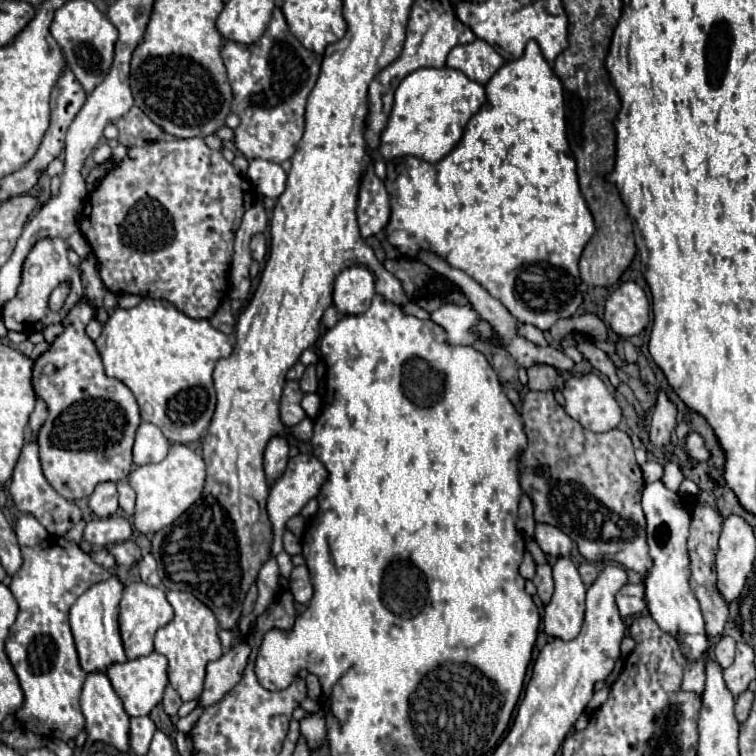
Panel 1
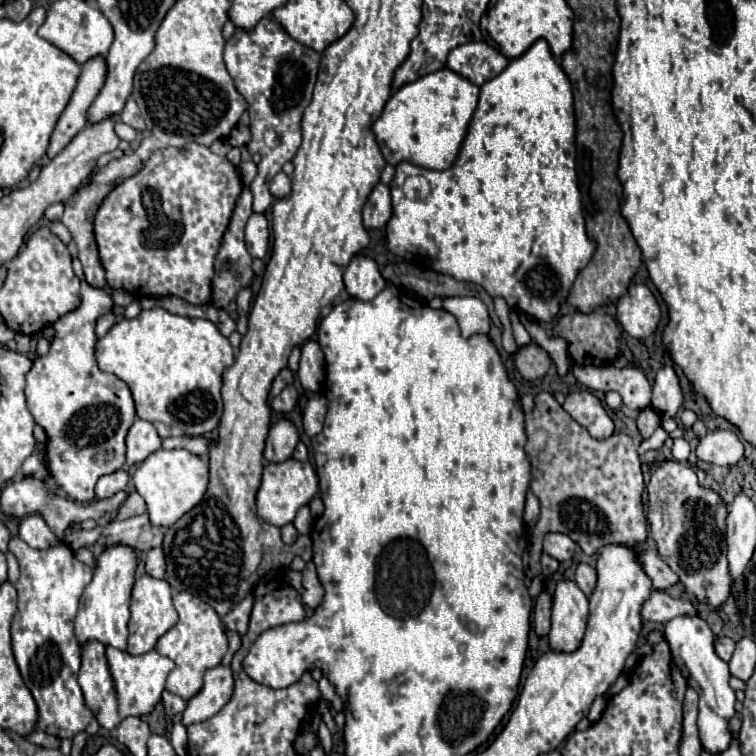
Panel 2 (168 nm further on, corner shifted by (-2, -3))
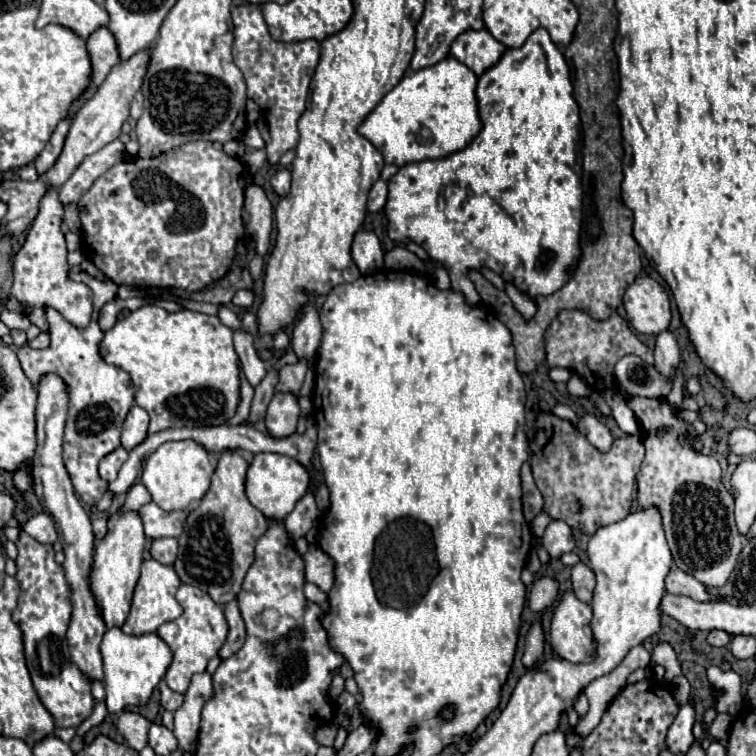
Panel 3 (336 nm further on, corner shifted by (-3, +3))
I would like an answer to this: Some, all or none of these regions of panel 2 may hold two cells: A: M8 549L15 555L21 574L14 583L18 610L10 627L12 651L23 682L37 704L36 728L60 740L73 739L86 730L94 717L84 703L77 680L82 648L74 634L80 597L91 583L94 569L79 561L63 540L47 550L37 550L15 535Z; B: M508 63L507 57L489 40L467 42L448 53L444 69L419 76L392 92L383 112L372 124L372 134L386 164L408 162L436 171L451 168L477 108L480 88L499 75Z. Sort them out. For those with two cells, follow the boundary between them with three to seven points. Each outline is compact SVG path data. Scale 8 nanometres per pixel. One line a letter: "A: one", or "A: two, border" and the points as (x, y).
A: one
B: two, border (446, 67), (467, 78), (479, 88)

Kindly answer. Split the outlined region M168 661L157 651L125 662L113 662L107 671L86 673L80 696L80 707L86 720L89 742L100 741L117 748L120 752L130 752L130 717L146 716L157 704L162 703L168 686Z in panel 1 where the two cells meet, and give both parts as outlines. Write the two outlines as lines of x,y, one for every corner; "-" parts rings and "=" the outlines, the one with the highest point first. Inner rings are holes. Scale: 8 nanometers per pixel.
157,651
148,656
141,656
125,662
113,662
107,668
106,674
119,695
125,712
130,717
146,716
157,704
162,703
165,688
168,686
168,661
164,654
=
106,671
86,673
85,683
80,696
80,707
86,720
89,742
100,741
117,748
120,752
130,752
130,716
124,710
119,695
115,693

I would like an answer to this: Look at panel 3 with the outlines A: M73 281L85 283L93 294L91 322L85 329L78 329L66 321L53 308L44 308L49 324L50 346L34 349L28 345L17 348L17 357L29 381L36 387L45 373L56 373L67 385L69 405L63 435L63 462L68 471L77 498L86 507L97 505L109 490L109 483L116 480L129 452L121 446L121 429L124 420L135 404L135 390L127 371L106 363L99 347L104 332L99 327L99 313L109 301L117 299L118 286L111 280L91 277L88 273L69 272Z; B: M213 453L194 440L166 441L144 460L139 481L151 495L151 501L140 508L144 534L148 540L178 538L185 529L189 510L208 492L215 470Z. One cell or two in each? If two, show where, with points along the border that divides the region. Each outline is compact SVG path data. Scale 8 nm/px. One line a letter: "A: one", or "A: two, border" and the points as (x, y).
A: two, border (120, 446), (109, 452), (98, 464), (98, 473), (108, 483)
B: two, border (151, 501), (153, 500), (165, 510), (189, 509)

